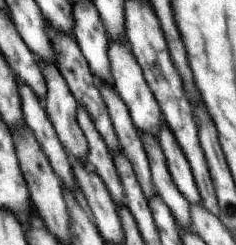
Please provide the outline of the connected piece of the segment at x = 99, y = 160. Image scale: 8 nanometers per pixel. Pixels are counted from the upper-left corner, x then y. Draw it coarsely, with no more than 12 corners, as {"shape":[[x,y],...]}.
{"shape":[[76,107],[85,160],[116,206],[124,193],[109,150],[90,115]]}

